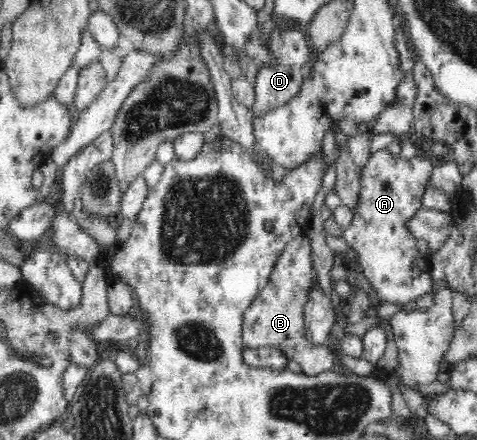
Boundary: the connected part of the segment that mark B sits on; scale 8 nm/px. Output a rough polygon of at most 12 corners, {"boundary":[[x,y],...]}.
{"boundary":[[311,238],[283,249],[267,286],[244,311],[247,348],[273,347],[304,376],[345,366],[363,357],[309,348],[304,311],[317,291]]}

